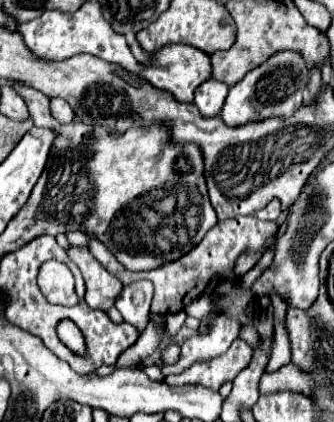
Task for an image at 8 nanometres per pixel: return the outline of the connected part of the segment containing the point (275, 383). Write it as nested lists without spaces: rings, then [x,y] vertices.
[[[288,363],[276,373],[262,375],[260,393],[274,393],[274,391],[296,391],[312,397],[314,381],[312,381],[312,375],[306,375],[300,367],[294,367],[294,363]]]

